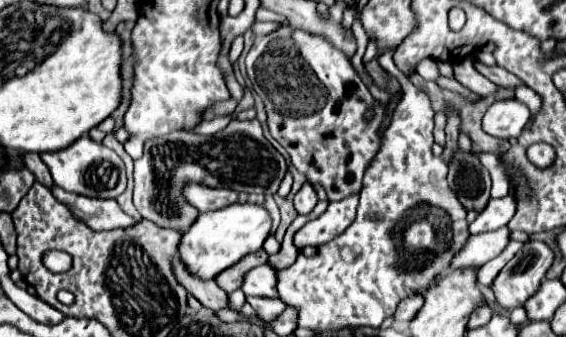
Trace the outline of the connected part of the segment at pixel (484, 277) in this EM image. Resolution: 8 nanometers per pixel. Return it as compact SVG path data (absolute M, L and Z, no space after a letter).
M509 242L507 246L505 246L505 250L499 254L499 256L495 256L493 260L489 260L487 264L483 264L479 270L477 270L477 284L480 288L481 292L486 297L486 303L487 300L493 302L493 306L490 308L493 308L495 312L501 312L501 308L497 306L497 301L495 300L495 296L493 294L492 288L491 288L491 282L495 280L495 276L499 274L499 270L511 260L511 256L521 248L523 244L521 242Z

